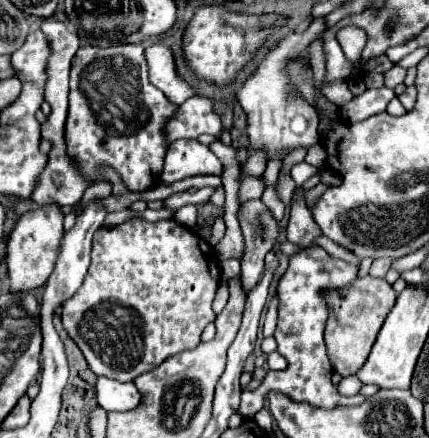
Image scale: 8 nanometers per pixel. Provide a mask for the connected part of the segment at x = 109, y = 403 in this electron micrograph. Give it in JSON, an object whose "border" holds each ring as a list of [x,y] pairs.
{"border":[[[98,378],[98,404],[106,412],[128,412],[140,404],[140,392],[134,382],[114,382]]]}

